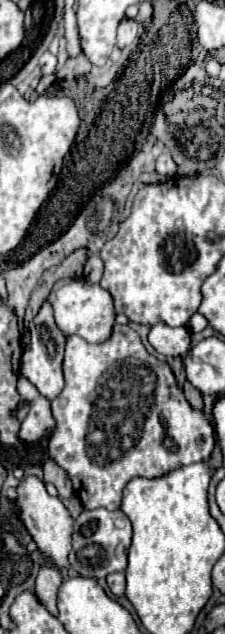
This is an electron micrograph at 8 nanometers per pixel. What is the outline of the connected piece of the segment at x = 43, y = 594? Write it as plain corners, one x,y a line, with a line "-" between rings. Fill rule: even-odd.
44,563
38,571
34,593
52,615
56,615
56,593
58,593
60,583
62,583
62,571
56,565

